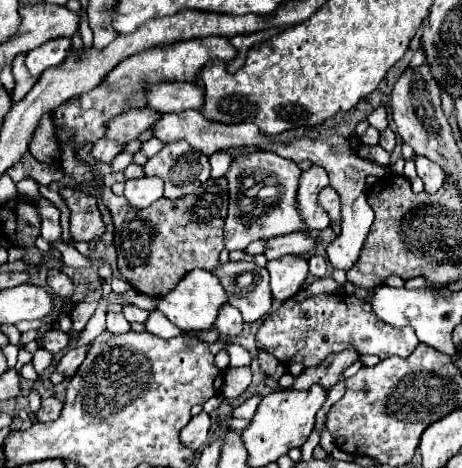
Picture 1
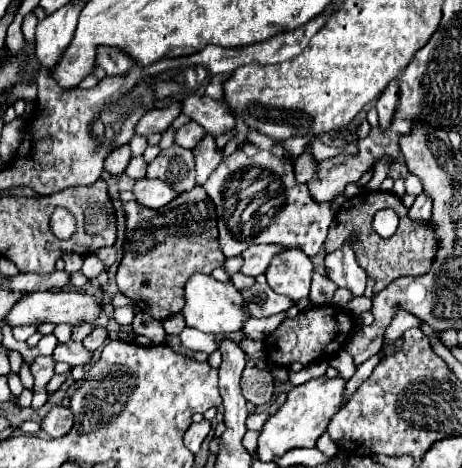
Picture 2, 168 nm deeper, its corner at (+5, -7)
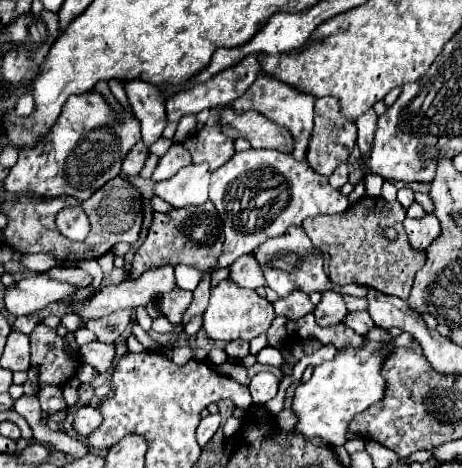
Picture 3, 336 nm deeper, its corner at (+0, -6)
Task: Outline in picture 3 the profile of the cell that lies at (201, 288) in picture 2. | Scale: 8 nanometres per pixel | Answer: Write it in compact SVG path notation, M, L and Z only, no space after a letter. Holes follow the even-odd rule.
M223 280L219 282L219 286L211 288L211 300L209 300L209 308L203 314L203 328L209 334L209 338L213 340L223 340L223 342L231 342L231 340L253 340L259 334L265 334L267 328L271 326L275 318L273 306L257 296L255 290L247 290L247 288L239 288L237 284L233 284L231 280Z

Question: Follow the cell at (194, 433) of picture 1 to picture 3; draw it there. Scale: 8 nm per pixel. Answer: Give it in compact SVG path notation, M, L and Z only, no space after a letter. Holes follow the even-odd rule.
M209 414L207 418L203 418L199 422L199 426L197 426L197 442L201 446L205 446L213 438L213 434L219 428L219 422L221 422L221 416L219 414Z

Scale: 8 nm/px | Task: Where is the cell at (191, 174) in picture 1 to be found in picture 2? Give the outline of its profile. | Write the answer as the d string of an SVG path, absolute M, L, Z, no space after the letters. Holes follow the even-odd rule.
M172 145L148 165L146 177L156 177L166 181L176 193L190 191L196 185L196 163L190 149Z

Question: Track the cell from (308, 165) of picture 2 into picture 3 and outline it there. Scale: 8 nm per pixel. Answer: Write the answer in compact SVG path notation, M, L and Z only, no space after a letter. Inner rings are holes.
M319 98L315 104L315 122L313 122L313 132L309 138L309 148L307 148L307 162L309 166L319 172L329 176L341 162L347 162L353 146L357 142L357 126L355 122L343 118L339 114L339 100L337 98Z

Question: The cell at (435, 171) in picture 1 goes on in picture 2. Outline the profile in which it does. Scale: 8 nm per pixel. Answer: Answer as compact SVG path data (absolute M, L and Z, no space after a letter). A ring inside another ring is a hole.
M420 193L414 201L414 205L410 207L408 215L410 215L410 219L416 219L416 221L428 221L430 219L430 209L432 209L430 197L426 193Z

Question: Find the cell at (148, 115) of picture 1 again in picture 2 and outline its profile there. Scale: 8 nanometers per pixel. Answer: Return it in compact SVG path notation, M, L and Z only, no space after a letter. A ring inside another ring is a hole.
M172 103L164 109L154 109L154 111L148 111L138 127L136 127L136 135L142 135L142 137L150 137L152 133L164 133L170 123L180 115L180 103Z

